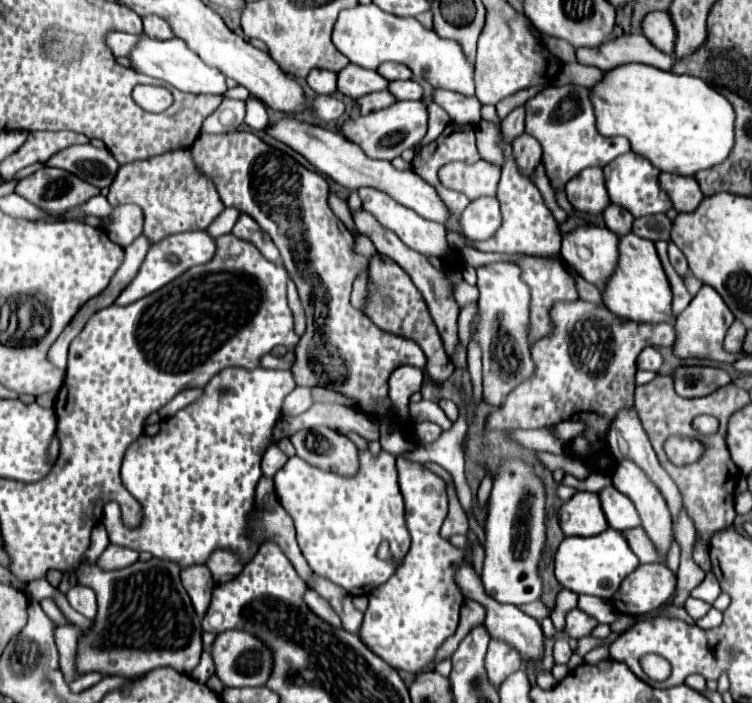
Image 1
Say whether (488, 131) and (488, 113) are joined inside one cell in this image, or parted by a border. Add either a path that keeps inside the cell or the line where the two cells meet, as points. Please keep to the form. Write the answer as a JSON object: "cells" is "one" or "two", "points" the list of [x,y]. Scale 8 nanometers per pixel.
{"cells":"two","points":[[482,119],[485,119],[486,121],[494,121],[497,127],[499,127],[499,144],[503,148],[504,156],[506,159],[505,164],[501,169]]}

